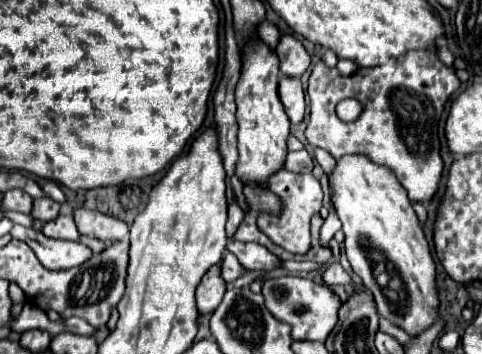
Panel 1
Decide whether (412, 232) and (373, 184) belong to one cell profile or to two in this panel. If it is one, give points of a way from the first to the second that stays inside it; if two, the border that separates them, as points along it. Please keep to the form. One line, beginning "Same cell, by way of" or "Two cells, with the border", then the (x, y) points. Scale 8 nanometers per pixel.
Same cell, by way of (407, 224)

